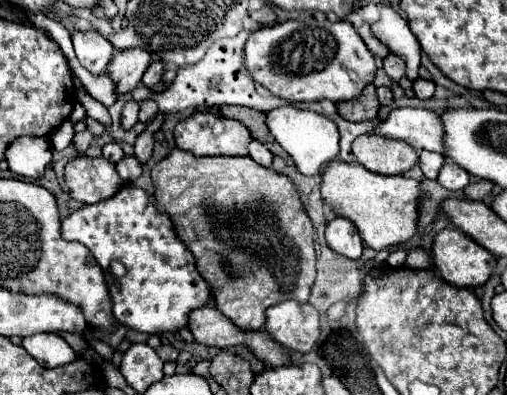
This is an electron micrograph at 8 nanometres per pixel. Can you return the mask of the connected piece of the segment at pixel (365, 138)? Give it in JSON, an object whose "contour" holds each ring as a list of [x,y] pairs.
{"contour":[[[372,133],[360,135],[352,143],[352,153],[360,165],[378,175],[402,175],[418,161],[416,151],[408,143]]]}

